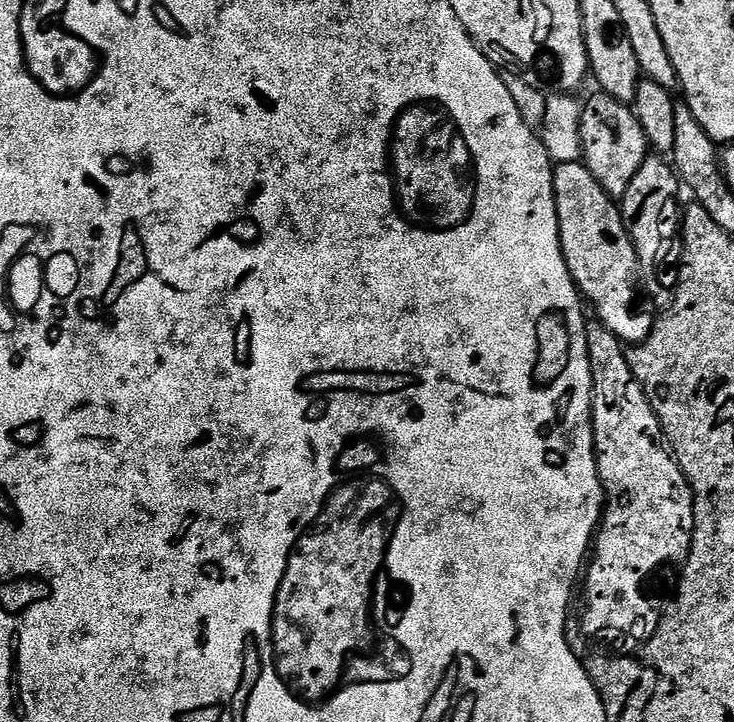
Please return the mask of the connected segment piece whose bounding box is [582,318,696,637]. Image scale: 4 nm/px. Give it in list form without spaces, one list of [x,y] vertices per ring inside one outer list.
[[[589,319],[584,329],[592,371],[592,437],[596,443],[596,469],[604,486],[606,503],[582,576],[584,604],[588,607],[584,612],[582,628],[589,637],[612,636],[615,632],[630,631],[647,614],[644,579],[654,575],[671,560],[683,561],[692,549],[696,500],[692,497],[692,488],[684,477],[680,463],[662,439],[660,420],[654,414],[644,388],[630,370],[625,345],[598,319]]]

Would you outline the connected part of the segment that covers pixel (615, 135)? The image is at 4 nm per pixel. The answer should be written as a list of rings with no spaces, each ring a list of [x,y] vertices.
[[[603,94],[595,95],[588,101],[585,99],[580,109],[580,133],[584,147],[582,163],[597,179],[605,194],[623,198],[626,190],[630,190],[630,182],[634,182],[634,174],[638,174],[642,162],[650,155],[648,139],[629,105]]]

